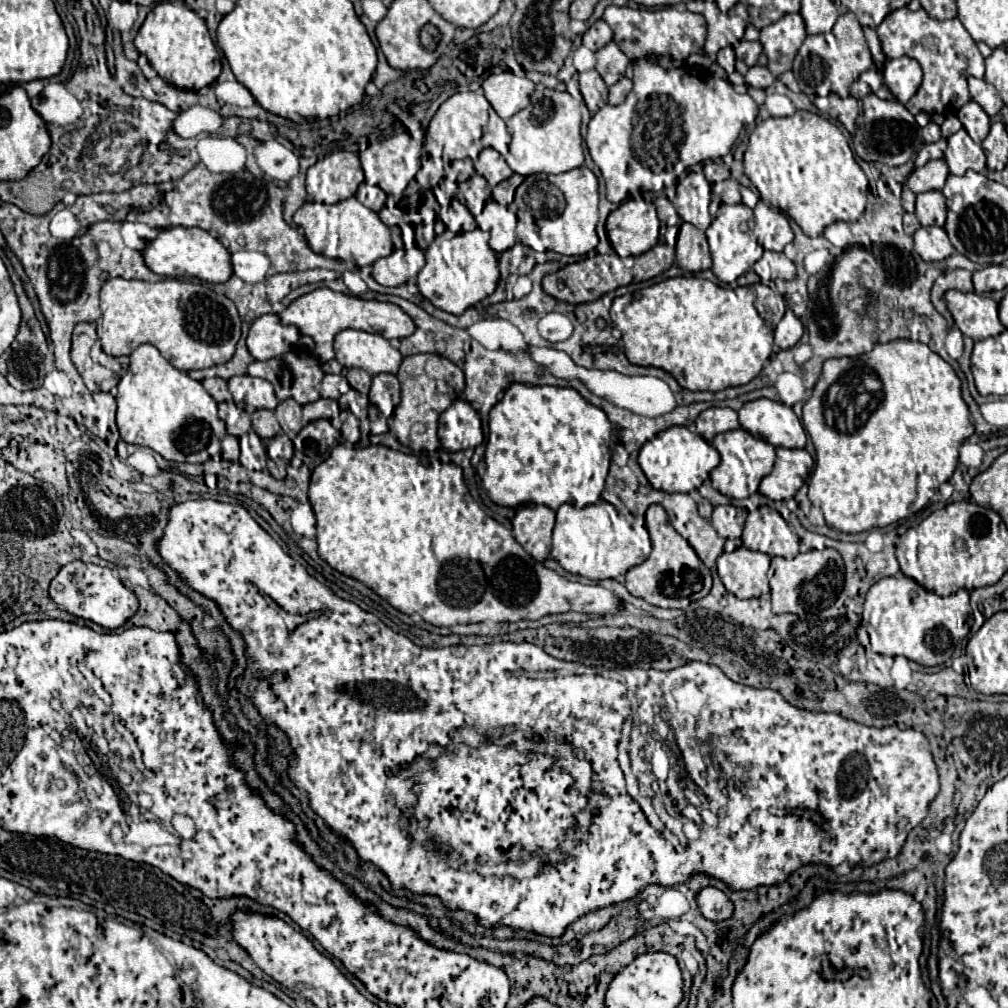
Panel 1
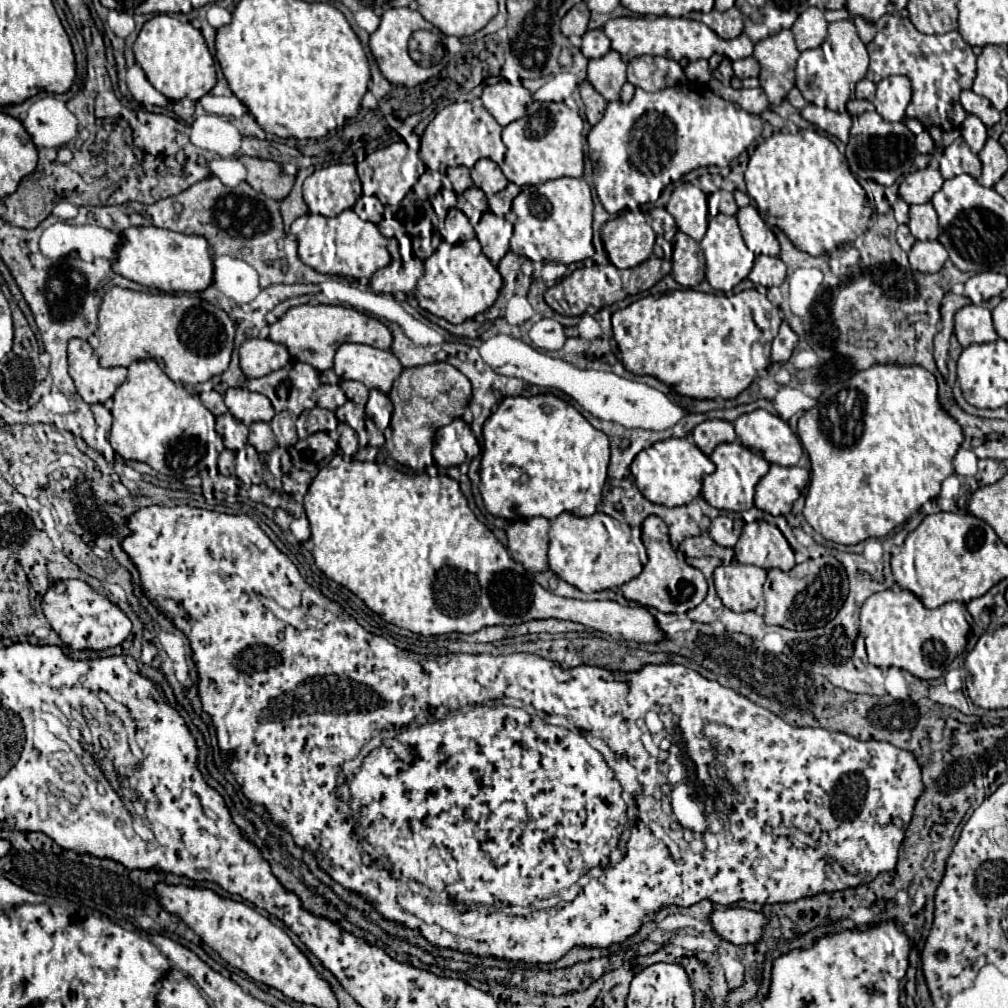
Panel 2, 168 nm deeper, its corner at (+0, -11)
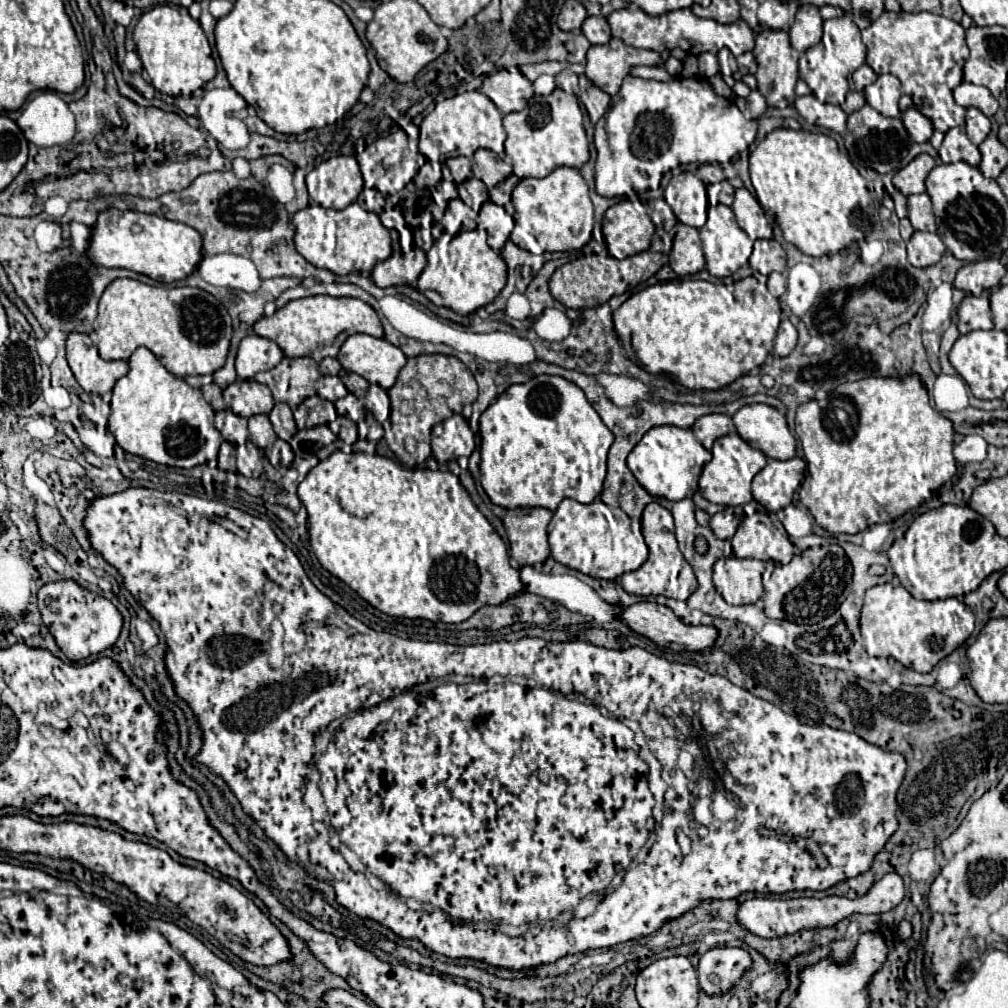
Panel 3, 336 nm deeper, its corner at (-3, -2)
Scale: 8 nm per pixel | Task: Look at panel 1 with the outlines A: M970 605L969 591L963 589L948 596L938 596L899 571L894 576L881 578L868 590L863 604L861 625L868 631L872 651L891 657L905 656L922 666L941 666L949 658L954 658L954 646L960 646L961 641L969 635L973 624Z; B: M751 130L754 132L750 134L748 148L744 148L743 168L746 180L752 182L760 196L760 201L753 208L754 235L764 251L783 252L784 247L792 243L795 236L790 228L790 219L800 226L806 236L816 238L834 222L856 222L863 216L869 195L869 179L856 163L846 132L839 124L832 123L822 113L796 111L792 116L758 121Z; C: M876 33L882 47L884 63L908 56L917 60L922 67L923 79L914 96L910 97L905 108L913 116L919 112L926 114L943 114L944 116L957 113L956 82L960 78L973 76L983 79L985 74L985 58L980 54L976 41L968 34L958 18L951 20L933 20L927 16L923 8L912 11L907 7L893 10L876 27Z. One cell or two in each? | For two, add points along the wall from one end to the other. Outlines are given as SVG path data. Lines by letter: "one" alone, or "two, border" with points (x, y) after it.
A: one
B: two, border (760, 201), (778, 208), (789, 219)
C: one

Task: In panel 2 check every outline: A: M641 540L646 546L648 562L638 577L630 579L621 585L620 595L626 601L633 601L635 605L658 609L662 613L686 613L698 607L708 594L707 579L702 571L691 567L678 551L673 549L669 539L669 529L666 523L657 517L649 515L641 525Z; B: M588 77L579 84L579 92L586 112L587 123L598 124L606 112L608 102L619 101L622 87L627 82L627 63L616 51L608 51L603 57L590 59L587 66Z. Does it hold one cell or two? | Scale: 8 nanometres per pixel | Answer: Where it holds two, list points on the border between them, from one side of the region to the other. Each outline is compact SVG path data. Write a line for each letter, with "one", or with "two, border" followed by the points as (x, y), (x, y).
A: one
B: two, border (587, 78), (591, 86), (607, 102)

